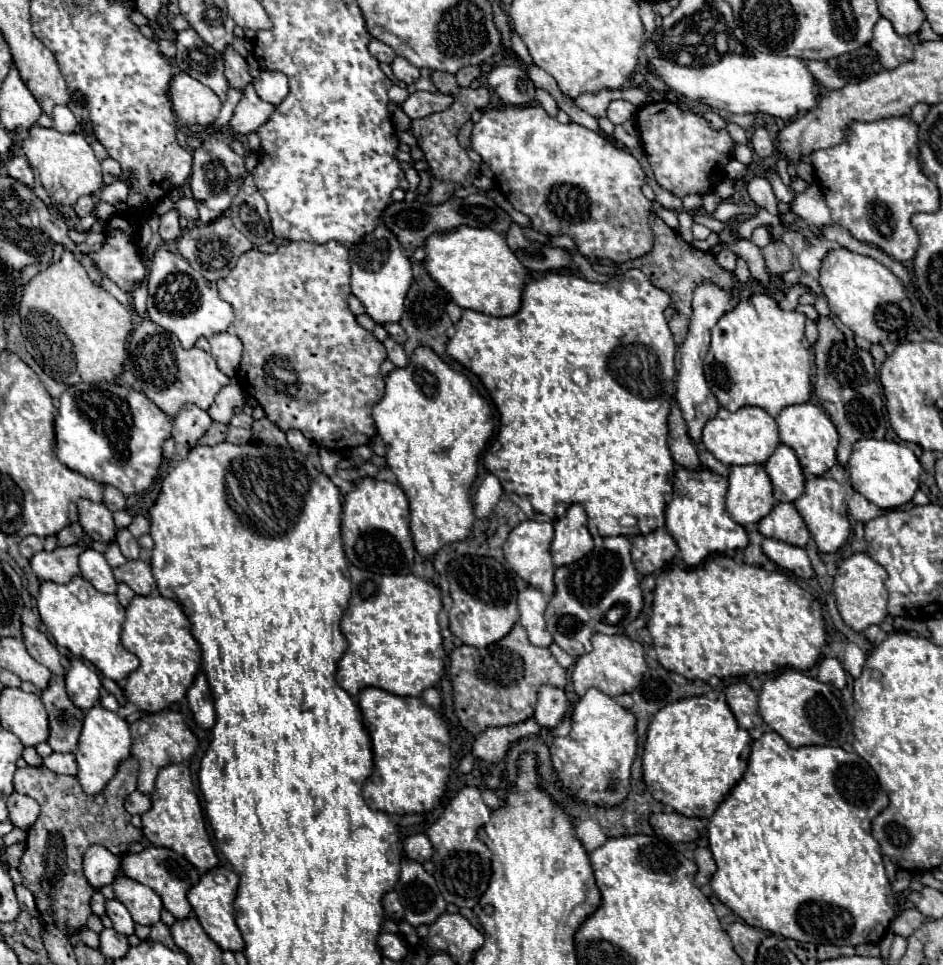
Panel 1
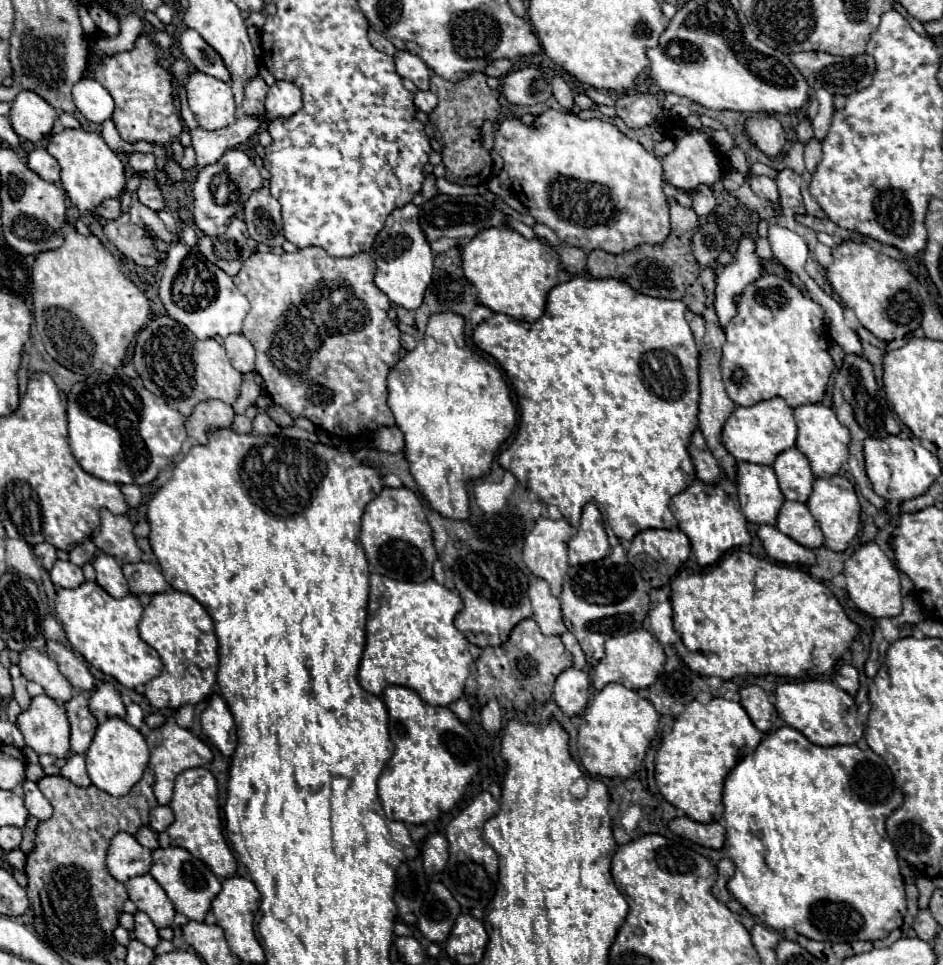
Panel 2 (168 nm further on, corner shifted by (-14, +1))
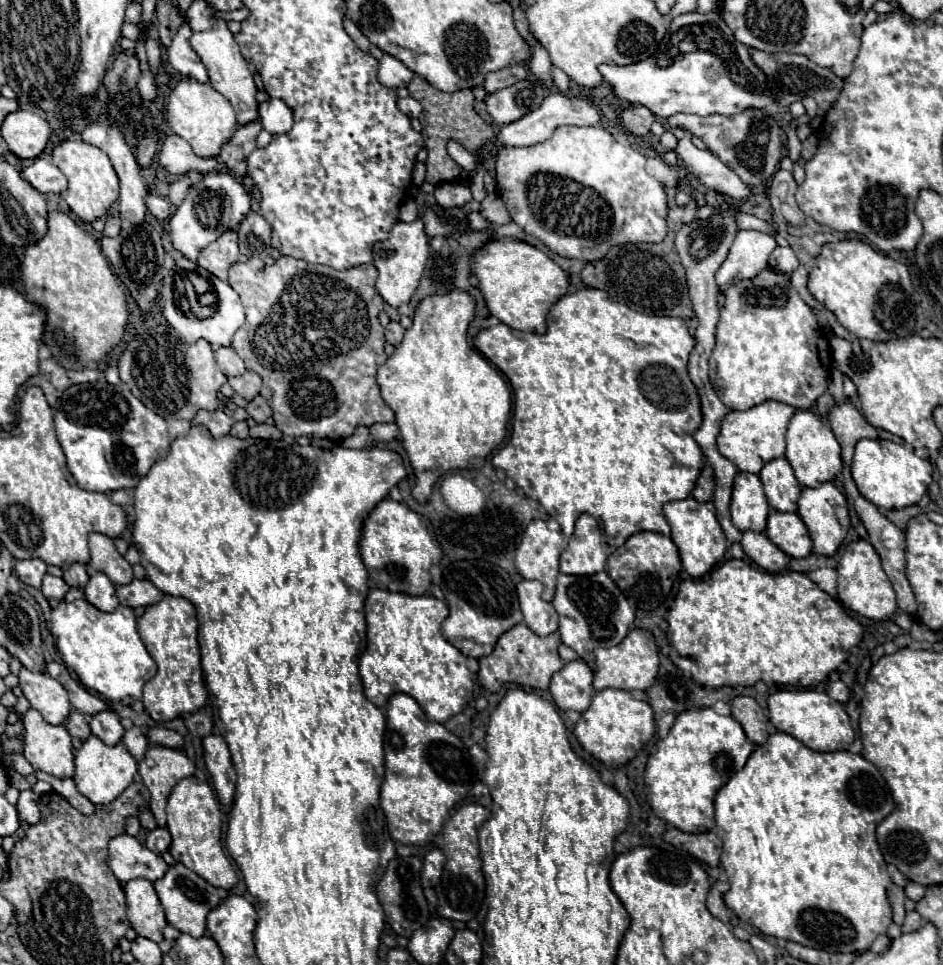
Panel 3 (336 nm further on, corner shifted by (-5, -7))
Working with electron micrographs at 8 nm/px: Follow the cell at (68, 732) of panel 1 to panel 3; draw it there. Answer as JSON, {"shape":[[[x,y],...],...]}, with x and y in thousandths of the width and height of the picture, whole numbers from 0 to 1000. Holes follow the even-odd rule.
{"shape":[[[77,737],[77,739],[73,741],[73,745],[69,747],[69,755],[73,758],[80,776],[84,776],[84,774],[94,766],[94,762],[97,762],[97,753],[94,753],[94,749],[92,749],[92,743],[86,741],[84,737]]]}

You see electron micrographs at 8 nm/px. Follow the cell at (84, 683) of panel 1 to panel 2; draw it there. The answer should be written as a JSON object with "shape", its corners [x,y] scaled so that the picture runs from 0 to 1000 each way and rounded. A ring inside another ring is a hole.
{"shape":[[[106,706],[100,712],[100,716],[95,720],[95,735],[104,747],[112,747],[115,743],[131,743],[134,741],[127,718],[123,716],[121,710],[117,710],[112,706]]]}

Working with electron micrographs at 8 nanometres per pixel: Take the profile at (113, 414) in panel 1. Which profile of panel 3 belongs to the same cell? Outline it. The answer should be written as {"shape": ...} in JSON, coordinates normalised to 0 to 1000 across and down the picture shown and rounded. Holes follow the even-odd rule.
{"shape":[[[111,393],[69,405],[67,422],[58,428],[58,447],[82,503],[107,511],[141,507],[181,461],[175,434],[156,424],[133,399],[122,401]]]}

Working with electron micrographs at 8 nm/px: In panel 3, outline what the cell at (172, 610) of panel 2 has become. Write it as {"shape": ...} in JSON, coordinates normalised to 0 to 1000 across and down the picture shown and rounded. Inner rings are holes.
{"shape":[[[175,617],[169,625],[154,631],[147,639],[147,658],[166,687],[166,697],[152,712],[154,737],[166,749],[177,749],[190,741],[213,735],[220,726],[220,714],[215,710],[213,675],[209,666],[209,635],[203,623],[194,619]]]}

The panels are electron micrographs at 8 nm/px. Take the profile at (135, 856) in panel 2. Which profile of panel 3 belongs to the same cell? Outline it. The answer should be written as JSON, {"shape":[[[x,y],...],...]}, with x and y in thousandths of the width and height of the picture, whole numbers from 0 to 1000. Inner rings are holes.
{"shape":[[[135,863],[122,867],[116,874],[116,898],[128,915],[145,909],[166,913],[179,901],[166,884],[158,882],[145,867]]]}

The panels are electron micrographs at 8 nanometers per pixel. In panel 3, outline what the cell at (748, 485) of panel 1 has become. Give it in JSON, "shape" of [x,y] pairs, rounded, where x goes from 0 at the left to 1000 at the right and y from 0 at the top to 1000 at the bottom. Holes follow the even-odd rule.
{"shape":[[[782,490],[775,513],[775,540],[784,550],[811,550],[815,521],[807,496],[799,490]]]}

